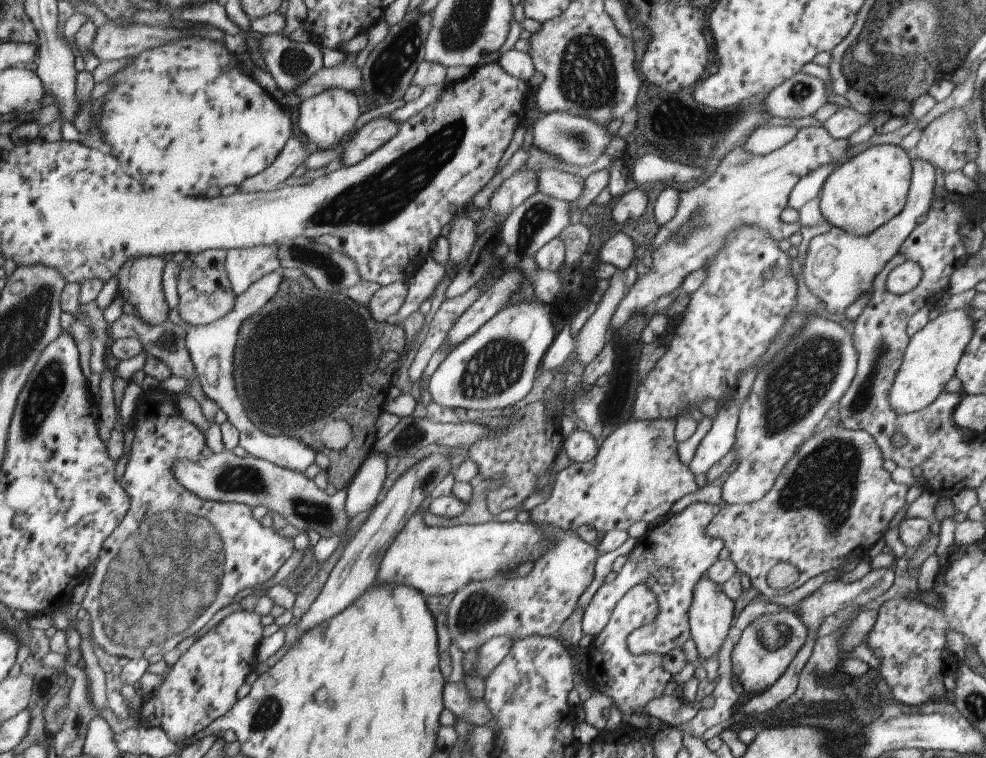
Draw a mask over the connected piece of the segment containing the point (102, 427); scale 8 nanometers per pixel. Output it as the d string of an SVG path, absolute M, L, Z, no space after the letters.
M105 368L101 373L100 381L100 401L98 402L99 412L99 436L104 444L111 436L111 431L114 430L114 424L117 420L117 409L114 402L113 383L114 372Z

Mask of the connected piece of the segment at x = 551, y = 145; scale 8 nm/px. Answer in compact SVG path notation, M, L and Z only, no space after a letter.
M550 112L543 114L534 122L532 130L532 145L546 154L552 154L560 159L560 163L569 166L589 166L606 152L606 147L615 134L610 134L608 128L600 126L598 122L584 118L584 116L572 116L568 112Z

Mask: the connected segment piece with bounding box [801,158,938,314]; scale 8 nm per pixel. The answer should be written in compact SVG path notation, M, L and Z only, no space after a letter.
M911 160L912 176L906 205L900 214L894 216L872 234L859 236L832 226L828 232L810 240L804 263L802 277L808 290L822 303L828 313L842 314L852 306L858 296L873 292L873 283L878 272L896 256L906 238L918 226L920 218L930 211L936 191L936 169L926 160Z

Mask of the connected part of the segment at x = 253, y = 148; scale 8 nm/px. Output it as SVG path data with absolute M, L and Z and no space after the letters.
M198 34L172 40L170 44L162 44L158 48L150 48L142 54L136 54L132 63L124 67L112 77L115 89L111 89L103 103L102 118L98 120L98 126L104 132L103 140L112 147L112 154L116 154L122 170L128 176L136 178L144 186L162 186L164 190L178 190L184 196L200 196L204 190L215 186L223 189L233 185L240 187L240 184L263 172L270 163L274 162L284 149L286 142L293 136L291 126L291 114L284 110L277 100L255 80L252 72L246 72L242 68L240 58L230 53L222 42L212 42L210 38L200 38Z

